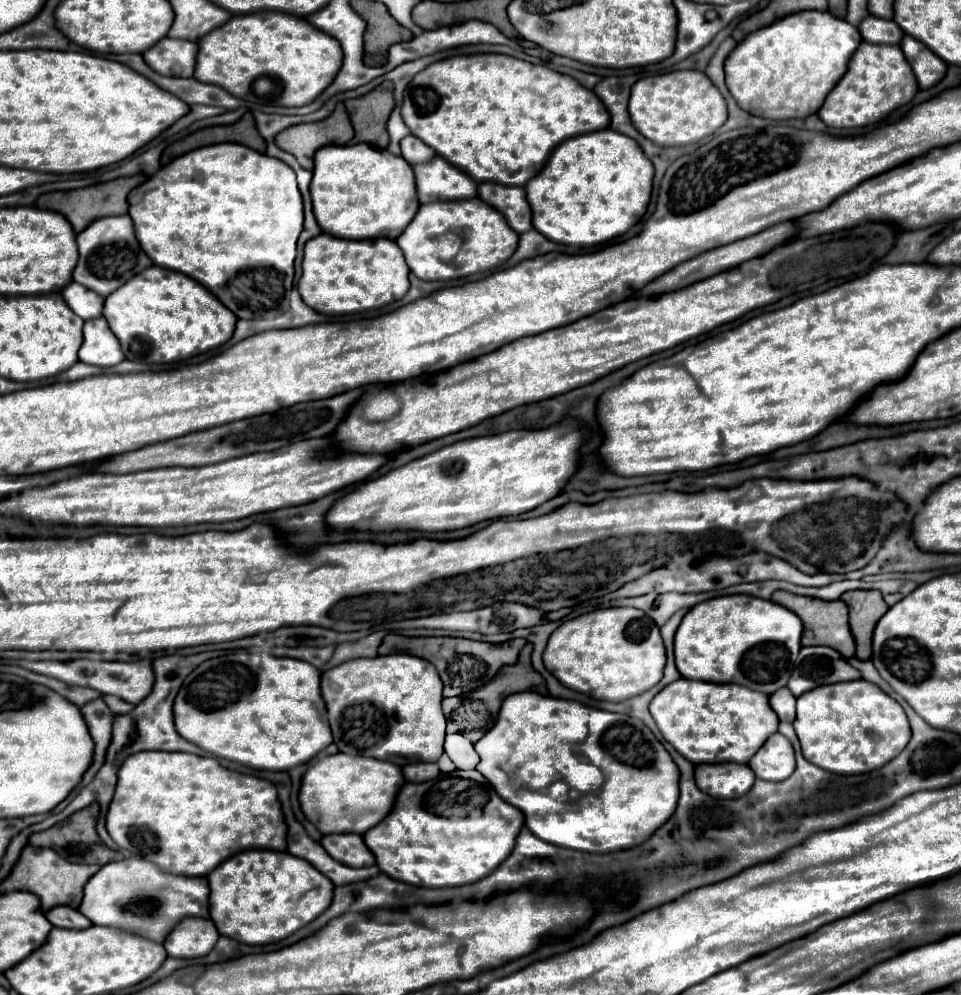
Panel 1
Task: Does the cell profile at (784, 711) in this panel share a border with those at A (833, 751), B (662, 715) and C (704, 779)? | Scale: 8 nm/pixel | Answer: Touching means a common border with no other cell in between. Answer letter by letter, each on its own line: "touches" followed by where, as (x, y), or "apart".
A: touches (795, 711)
B: touches (772, 709)
C: apart

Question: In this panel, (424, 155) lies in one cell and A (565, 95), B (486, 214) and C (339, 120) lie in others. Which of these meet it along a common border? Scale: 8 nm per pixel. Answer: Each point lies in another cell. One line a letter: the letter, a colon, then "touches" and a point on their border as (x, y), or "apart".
A: touches (424, 142)
B: apart
C: apart

